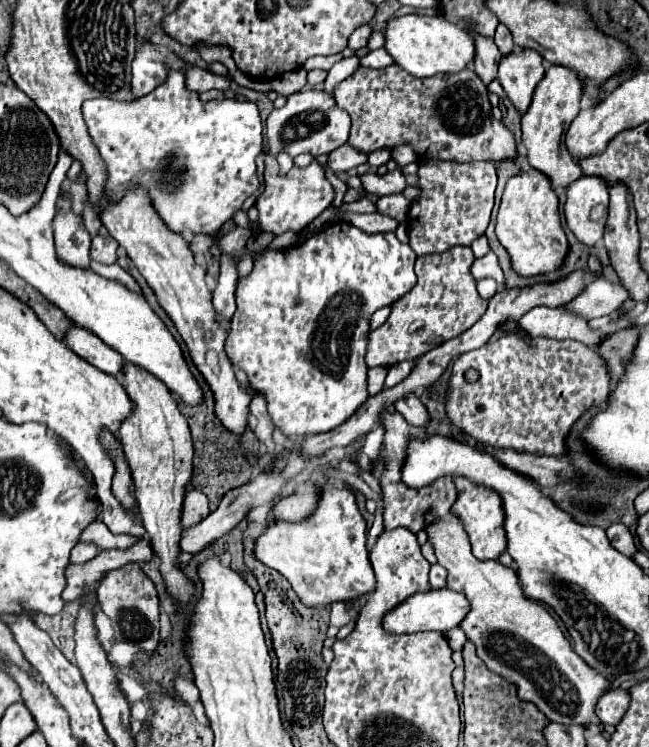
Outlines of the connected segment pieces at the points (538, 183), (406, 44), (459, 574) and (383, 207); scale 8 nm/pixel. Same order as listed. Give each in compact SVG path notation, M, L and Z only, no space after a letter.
M530 169L528 173L518 173L508 179L498 211L496 237L500 245L506 247L512 269L520 277L536 277L562 267L570 245L560 223L558 197L550 187L548 177L536 169Z
M404 15L388 21L386 27L386 51L394 57L394 61L404 67L414 77L432 77L438 73L460 73L474 61L476 47L474 37L446 21L444 17L428 17L428 15Z
M450 513L446 519L438 519L432 525L426 527L428 541L434 547L434 553L438 557L438 563L448 571L448 589L460 591L470 601L470 613L460 623L460 629L466 633L466 637L476 645L478 657L484 661L484 665L492 671L516 685L518 699L534 703L550 721L562 723L562 725L600 725L600 719L596 715L596 703L598 699L610 691L610 681L606 681L598 671L594 671L590 665L584 663L582 657L576 655L564 633L560 631L556 619L540 605L530 601L518 583L516 573L510 567L500 565L498 561L480 561L470 551L470 541L464 531L462 521Z
M396 193L396 195L380 197L376 205L378 205L378 211L380 211L380 213L390 216L398 222L404 222L408 216L410 201L408 201L404 195Z

